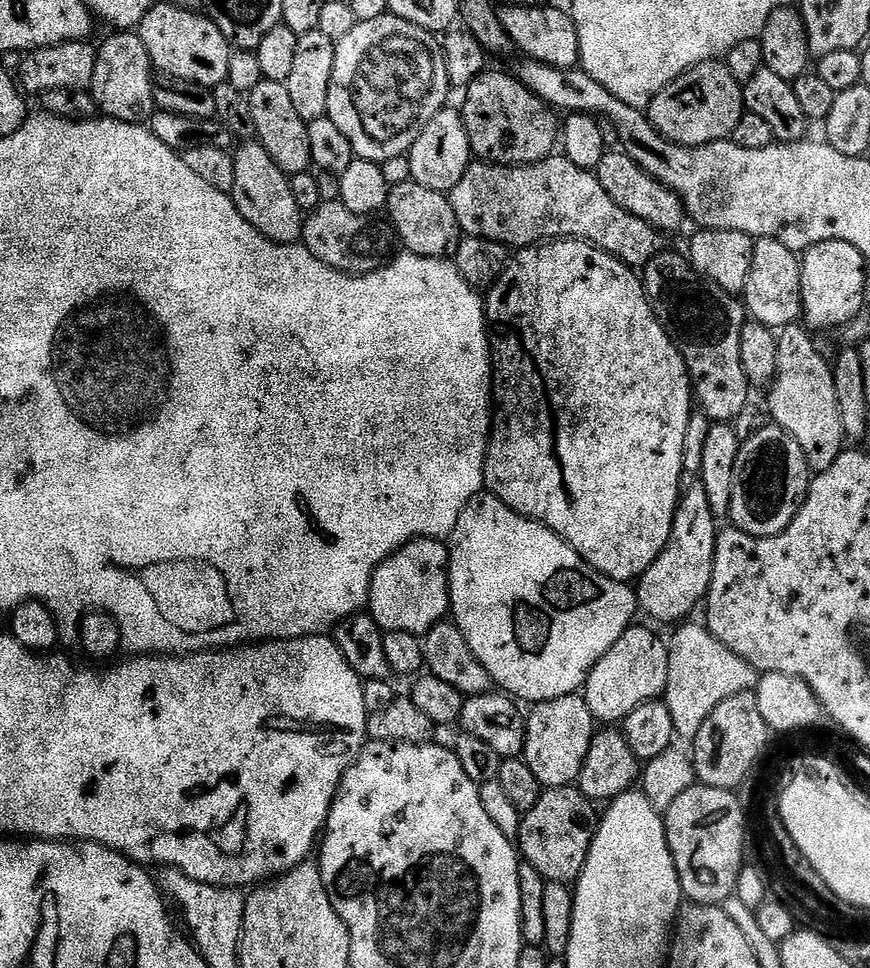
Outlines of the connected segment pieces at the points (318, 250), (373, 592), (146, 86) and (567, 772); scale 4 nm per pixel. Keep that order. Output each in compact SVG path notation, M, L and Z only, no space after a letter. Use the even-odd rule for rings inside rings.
M325 199L307 213L302 224L302 243L324 264L341 270L364 270L380 256L380 232L362 212L350 210L339 199Z
M428 538L413 539L411 544L412 548L401 547L376 564L368 586L366 608L381 629L423 634L429 628L439 625L450 612L448 573L446 571L448 550L443 543L433 542Z
M116 30L113 32L116 33L113 36L106 37L101 42L100 49L97 47L94 52L92 71L90 73L92 101L95 102L97 109L101 113L104 111L108 115L105 117L116 122L132 122L137 119L136 115L147 106L148 99L152 96L152 76L154 77L154 72L150 67L148 52L135 31Z
M561 694L547 700L541 700L531 705L532 713L527 713L526 723L523 725L522 758L530 766L537 785L548 788L568 786L579 777L580 769L584 767L584 755L592 744L594 735L594 717L586 706L583 695Z

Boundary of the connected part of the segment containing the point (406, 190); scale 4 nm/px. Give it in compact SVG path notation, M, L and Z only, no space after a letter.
M404 178L401 184L396 184L393 188L391 185L387 189L387 208L388 216L392 219L392 224L407 251L417 252L419 256L443 257L447 253L444 251L453 247L457 239L458 225L452 204L444 192L436 192L433 188L417 184L411 178Z

